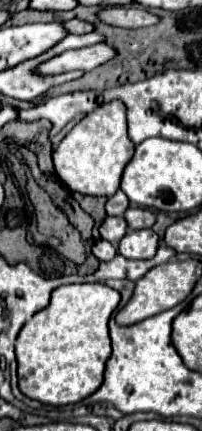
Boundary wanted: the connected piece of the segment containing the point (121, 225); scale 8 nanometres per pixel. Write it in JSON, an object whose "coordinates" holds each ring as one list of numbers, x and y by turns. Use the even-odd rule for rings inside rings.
{"coordinates":[[106,217,100,225,102,239,110,241,112,245,118,245,118,241,126,235,126,221,124,217]]}

